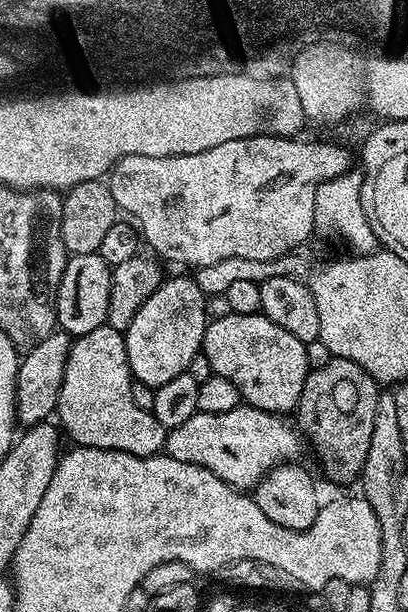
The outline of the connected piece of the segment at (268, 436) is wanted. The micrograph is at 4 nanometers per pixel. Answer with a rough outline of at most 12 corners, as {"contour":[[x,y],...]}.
{"contour":[[246,405],[196,411],[165,451],[251,489],[300,432]]}

